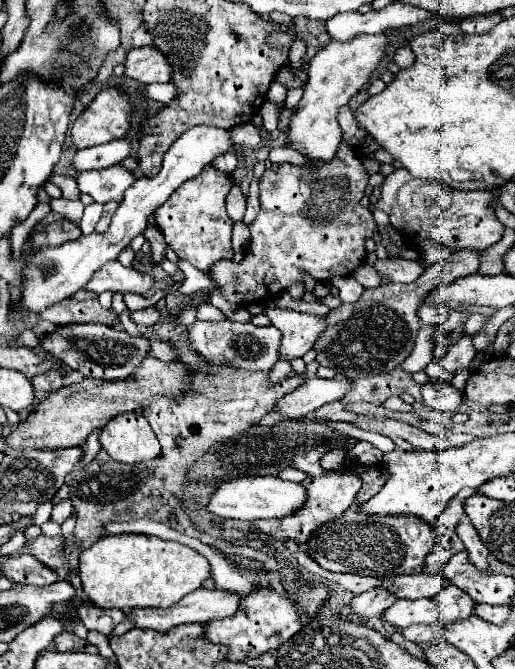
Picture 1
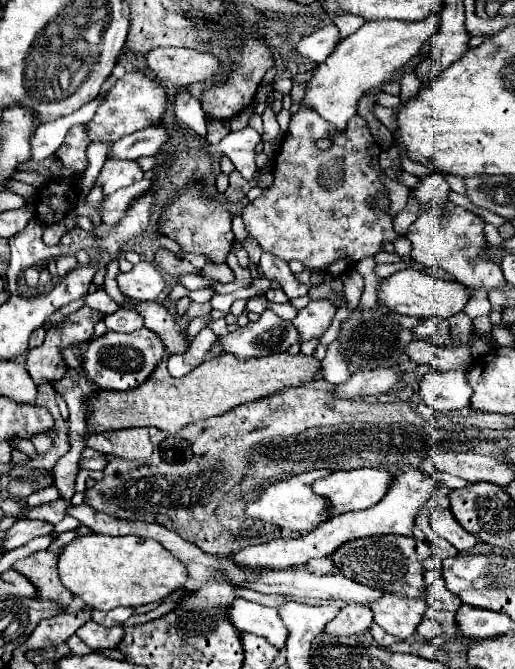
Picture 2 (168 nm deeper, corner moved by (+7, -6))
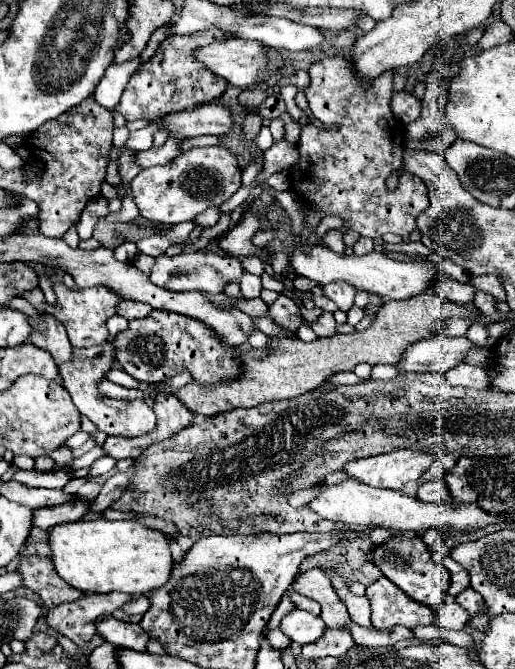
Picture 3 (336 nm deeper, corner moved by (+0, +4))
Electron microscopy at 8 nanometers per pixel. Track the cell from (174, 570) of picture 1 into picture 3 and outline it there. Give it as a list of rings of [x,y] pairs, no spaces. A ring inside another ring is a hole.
[[[75,521],[55,525],[49,535],[51,559],[61,579],[87,593],[127,593],[139,595],[167,583],[173,569],[171,541],[137,521]]]

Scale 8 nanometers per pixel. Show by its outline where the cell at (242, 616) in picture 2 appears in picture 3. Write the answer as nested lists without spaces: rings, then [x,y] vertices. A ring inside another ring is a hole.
[[[293,609],[281,619],[279,627],[293,643],[307,645],[307,643],[313,643],[321,637],[321,633],[325,629],[325,623],[323,623],[321,617],[317,617],[313,613]]]

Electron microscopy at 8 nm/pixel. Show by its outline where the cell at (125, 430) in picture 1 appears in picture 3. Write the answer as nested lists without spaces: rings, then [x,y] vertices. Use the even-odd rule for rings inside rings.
[[[111,343],[97,345],[97,347],[91,347],[91,349],[77,349],[77,351],[73,351],[73,359],[59,367],[63,385],[69,391],[71,399],[75,401],[75,407],[81,411],[81,415],[89,417],[97,425],[99,431],[103,431],[107,435],[119,435],[119,437],[147,435],[155,429],[157,417],[155,417],[155,411],[143,399],[135,399],[135,401],[107,399],[107,397],[101,397],[95,389],[97,383],[111,369],[113,361],[115,361],[115,355],[113,355],[113,345]]]

